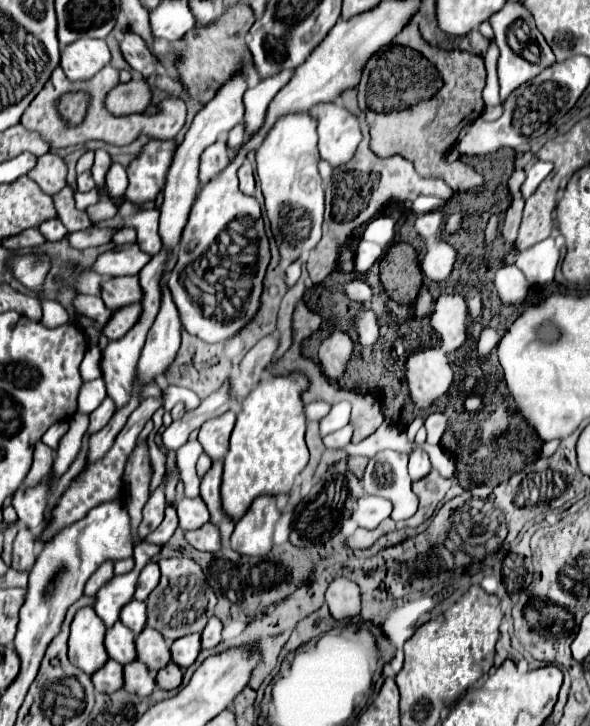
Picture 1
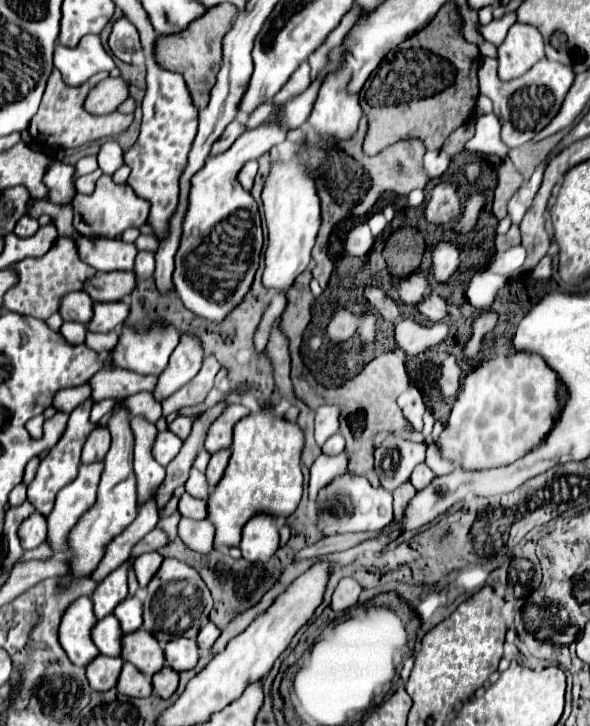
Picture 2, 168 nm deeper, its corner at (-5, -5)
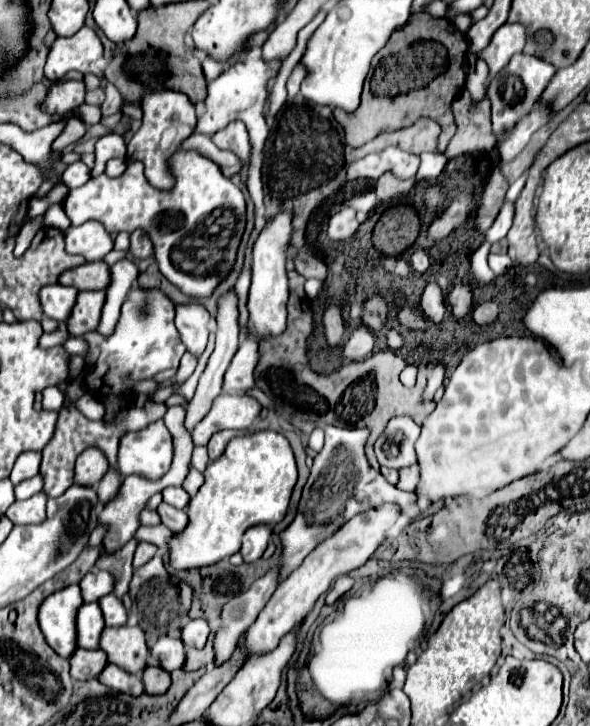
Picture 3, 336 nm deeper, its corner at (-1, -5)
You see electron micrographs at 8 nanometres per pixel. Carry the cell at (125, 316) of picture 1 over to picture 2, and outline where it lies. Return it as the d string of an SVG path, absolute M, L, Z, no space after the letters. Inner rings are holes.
M123 301L95 303L93 317L87 323L87 329L97 331L97 333L107 333L107 331L119 329L121 323L125 323L127 315L129 315L129 305L125 305Z

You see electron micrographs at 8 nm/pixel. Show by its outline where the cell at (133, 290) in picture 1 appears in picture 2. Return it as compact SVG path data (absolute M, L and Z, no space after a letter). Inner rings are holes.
M133 271L97 273L83 283L83 291L95 301L121 301L135 289Z

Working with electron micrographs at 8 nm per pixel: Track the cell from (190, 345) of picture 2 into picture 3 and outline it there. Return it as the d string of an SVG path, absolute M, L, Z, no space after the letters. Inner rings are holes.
M191 303L191 305L179 305L177 307L177 317L175 317L175 327L179 331L181 343L187 347L187 351L193 357L201 357L207 345L207 323L209 323L209 313L205 307Z

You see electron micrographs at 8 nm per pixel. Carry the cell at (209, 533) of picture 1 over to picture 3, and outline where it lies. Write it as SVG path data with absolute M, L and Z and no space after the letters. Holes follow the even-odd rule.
M161 503L157 507L157 511L161 515L161 523L167 525L173 533L179 533L179 531L183 531L183 527L187 527L187 513L185 511L175 509L175 507L167 505L167 503Z

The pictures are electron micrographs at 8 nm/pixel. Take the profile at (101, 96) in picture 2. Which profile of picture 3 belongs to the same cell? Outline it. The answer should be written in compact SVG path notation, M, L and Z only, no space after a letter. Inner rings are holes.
M65 81L65 83L53 85L43 103L43 111L57 113L57 115L73 111L85 103L85 93L87 93L87 87L83 81Z

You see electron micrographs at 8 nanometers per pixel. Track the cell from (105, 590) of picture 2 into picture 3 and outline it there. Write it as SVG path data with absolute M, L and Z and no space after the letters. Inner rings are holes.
M95 569L81 579L79 587L81 587L81 597L85 603L97 603L101 595L113 593L115 581L113 581L113 575L109 575L107 571Z

